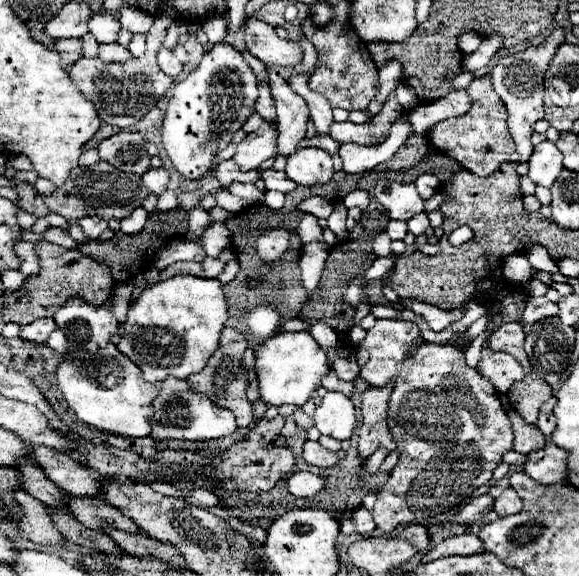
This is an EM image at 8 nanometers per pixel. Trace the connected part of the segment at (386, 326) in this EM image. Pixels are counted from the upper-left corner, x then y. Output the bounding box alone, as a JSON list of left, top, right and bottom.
[360,320,512,534]

